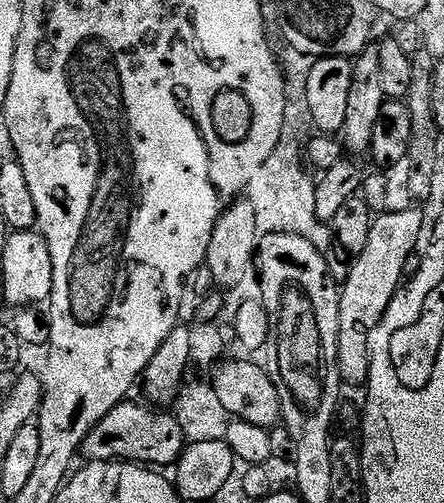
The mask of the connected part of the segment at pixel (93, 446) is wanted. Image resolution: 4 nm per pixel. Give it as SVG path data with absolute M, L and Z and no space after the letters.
M124 399L91 429L81 444L82 456L88 462L132 462L152 467L172 466L185 448L182 429L172 412L163 413L148 404Z

